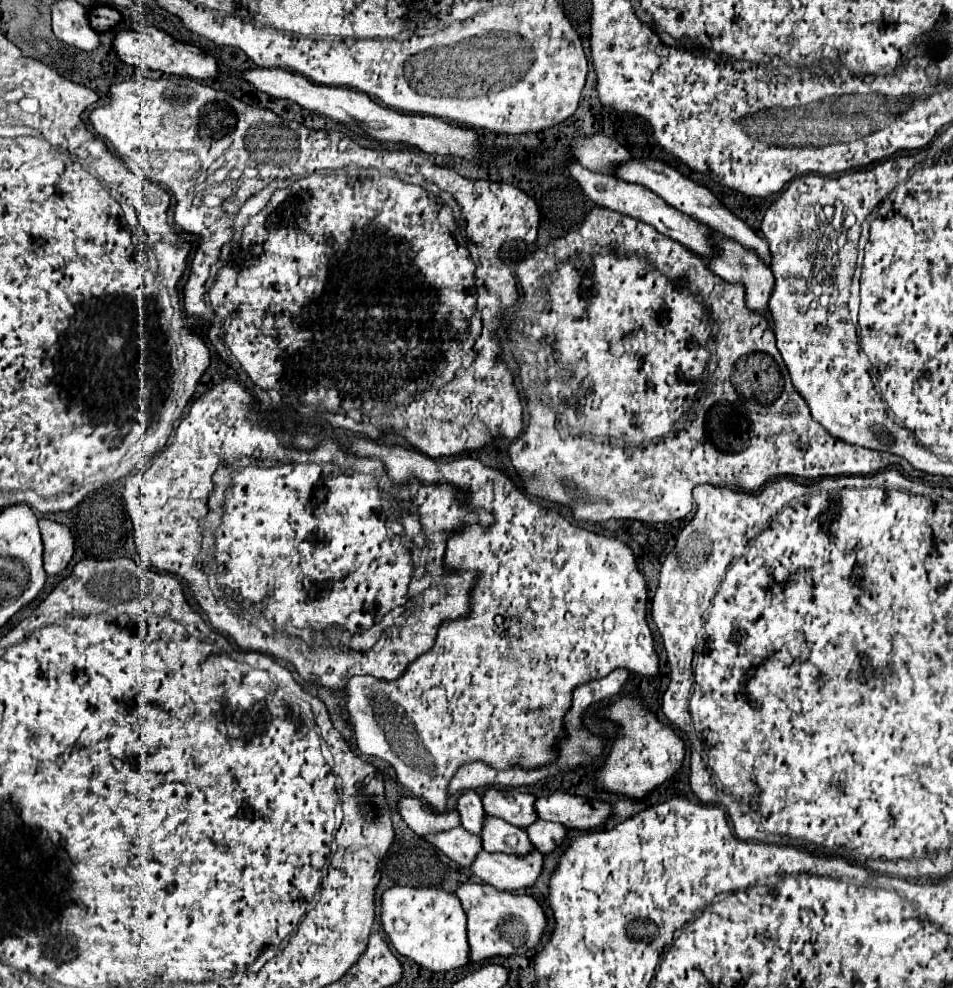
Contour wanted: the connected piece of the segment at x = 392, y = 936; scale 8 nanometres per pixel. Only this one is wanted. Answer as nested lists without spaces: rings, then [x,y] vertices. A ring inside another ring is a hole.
[[[393,886],[381,894],[381,926],[391,946],[429,972],[447,972],[467,964],[467,918],[461,902],[439,888]]]

